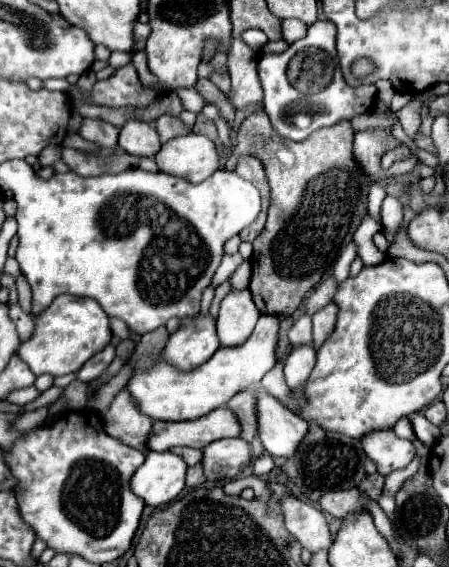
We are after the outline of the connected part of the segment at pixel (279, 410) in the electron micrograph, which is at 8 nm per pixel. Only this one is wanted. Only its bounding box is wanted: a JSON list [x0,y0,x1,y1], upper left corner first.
[258,392,308,458]

